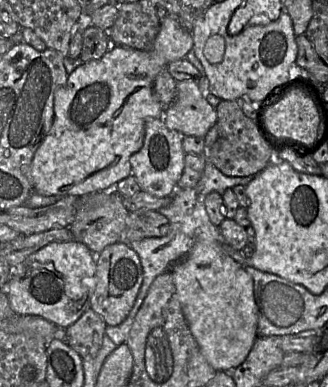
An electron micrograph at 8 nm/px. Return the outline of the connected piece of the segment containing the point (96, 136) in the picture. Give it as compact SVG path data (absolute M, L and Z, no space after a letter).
M167 16L161 21L151 49L112 45L100 59L83 62L69 73L66 84L55 91L53 124L31 163L33 191L45 196L87 196L110 191L119 181L132 175L130 157L143 145L146 121L163 118L164 108L154 92L154 80L169 63L184 59L192 48L190 31L177 18Z

